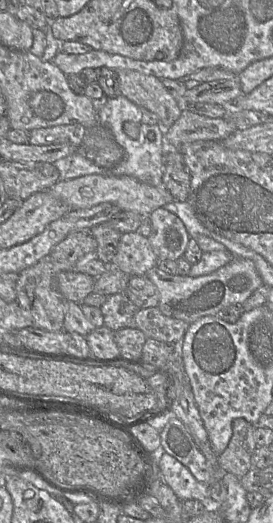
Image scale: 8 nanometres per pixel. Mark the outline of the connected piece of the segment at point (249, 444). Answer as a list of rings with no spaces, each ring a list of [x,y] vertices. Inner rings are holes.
[[[242,418],[232,423],[232,436],[225,450],[218,456],[217,466],[222,473],[243,477],[251,469],[251,455],[255,450],[255,426]]]

